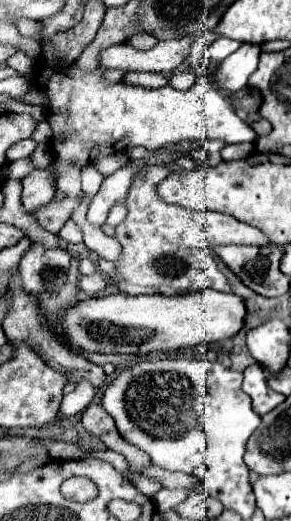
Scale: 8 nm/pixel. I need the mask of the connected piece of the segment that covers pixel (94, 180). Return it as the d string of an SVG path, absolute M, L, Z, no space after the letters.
M87 165L87 167L81 169L81 179L83 179L83 191L89 197L93 197L99 191L99 185L103 181L103 175L93 165Z

